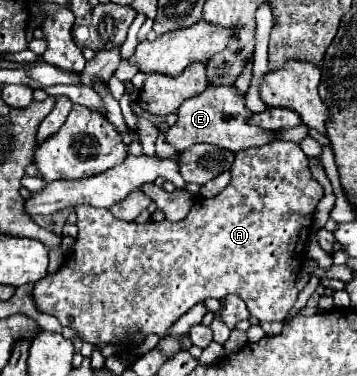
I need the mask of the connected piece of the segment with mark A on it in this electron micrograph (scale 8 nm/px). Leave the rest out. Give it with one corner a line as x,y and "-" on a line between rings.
273,141
267,147
249,147
245,151
235,153
235,167
231,167
231,183
213,199
203,199
197,197
189,215
181,221
149,221
145,225
141,223
127,223
127,221
119,221
111,215
109,209
97,209
97,207
75,207
77,213
77,227
79,227
79,235
77,241
73,245
71,255
67,257
67,261
55,271
49,273
47,277
43,277
41,281
37,281
31,289
31,299
37,307
37,311
53,315
59,319
59,323
63,327
71,327
75,333
79,333
79,337
91,345
101,345
101,343
109,343
109,345
121,345
123,347
123,355
131,353
135,347
131,345
129,337
135,331
141,331
143,337
147,337
149,333
155,333
159,337
165,337
169,333
169,329
173,327
173,323
185,315
193,305
205,301
205,299
225,299
227,295
235,293
239,295
253,317
257,317
259,321
283,321
289,313
289,309
293,307
293,303
297,301
297,289
295,289
295,279
299,275
301,263
305,261
305,245
307,245
307,237
309,237
309,229
313,225
313,213
317,209
317,203
323,197
323,187
311,177
311,169
309,169
309,161
305,157
305,153
301,151
301,147
297,147
295,143
281,143
281,141

